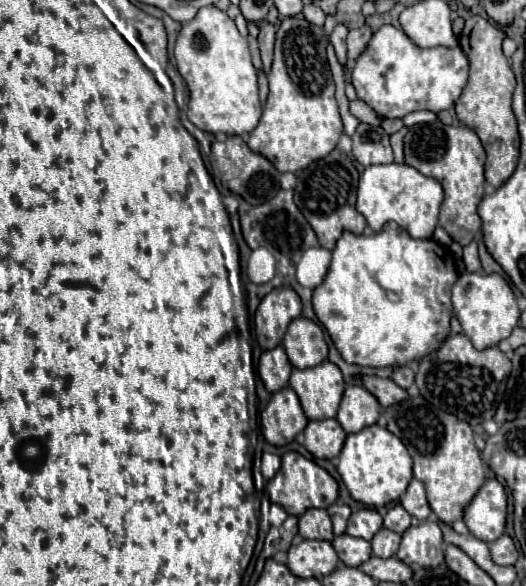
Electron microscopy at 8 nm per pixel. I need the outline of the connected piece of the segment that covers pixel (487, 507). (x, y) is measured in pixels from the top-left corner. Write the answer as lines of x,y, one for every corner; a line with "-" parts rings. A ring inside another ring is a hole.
496,478
486,480
474,500
468,504
464,512
464,524
476,538
484,542
492,542
504,534
506,492

